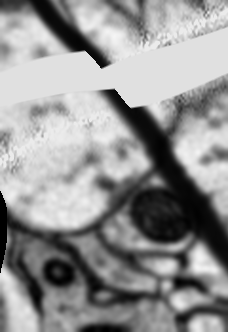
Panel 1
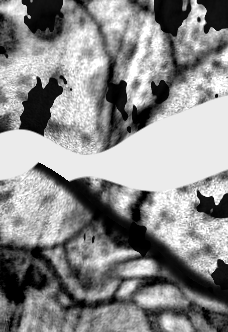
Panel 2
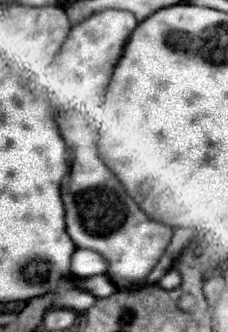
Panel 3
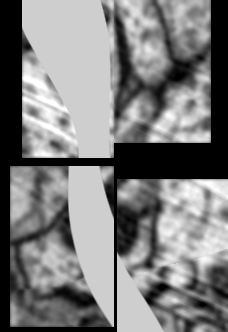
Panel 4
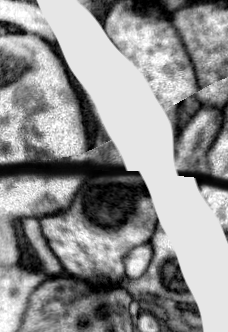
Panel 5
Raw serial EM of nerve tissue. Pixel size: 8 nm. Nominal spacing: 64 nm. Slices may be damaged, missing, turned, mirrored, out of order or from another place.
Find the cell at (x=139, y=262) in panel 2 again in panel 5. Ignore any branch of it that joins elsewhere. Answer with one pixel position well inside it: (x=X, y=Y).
(x=139, y=259)

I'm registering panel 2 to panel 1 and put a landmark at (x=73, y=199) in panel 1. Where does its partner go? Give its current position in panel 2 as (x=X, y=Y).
(x=50, y=217)

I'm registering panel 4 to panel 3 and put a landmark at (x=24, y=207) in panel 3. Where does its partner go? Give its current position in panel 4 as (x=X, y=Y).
(x=193, y=228)

